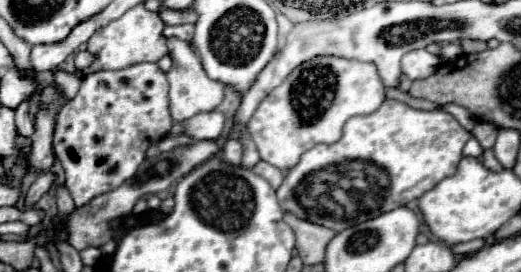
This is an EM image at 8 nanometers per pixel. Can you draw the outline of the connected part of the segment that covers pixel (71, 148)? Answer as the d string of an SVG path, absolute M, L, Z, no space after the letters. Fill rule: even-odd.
M142 62L124 70L100 70L84 76L78 94L60 108L54 132L54 154L64 168L64 184L70 190L74 204L82 206L94 196L112 192L114 188L130 180L130 176L134 176L134 172L138 172L140 164L146 160L146 150L166 138L172 124L174 122L170 116L166 74L158 68L158 64Z

